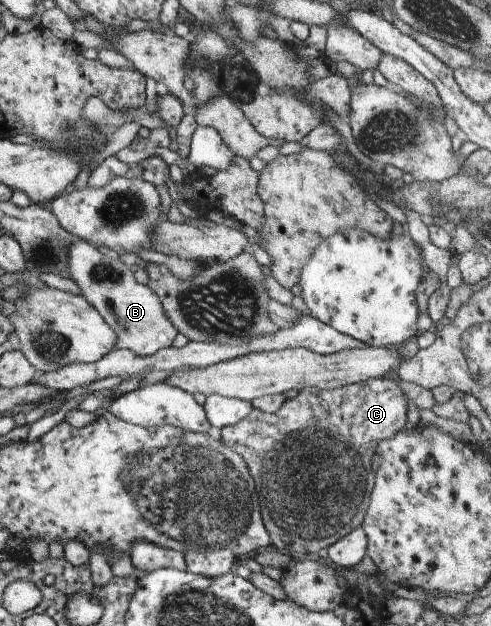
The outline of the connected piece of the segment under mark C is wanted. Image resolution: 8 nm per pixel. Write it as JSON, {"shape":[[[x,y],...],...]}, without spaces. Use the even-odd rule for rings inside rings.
{"shape":[[[386,376],[383,378],[367,379],[367,381],[353,383],[333,390],[307,387],[299,392],[296,397],[293,397],[293,399],[286,399],[275,413],[267,413],[253,408],[252,413],[241,419],[239,423],[226,426],[217,432],[225,446],[231,447],[232,451],[243,457],[251,476],[254,478],[256,491],[260,495],[262,521],[266,531],[269,533],[272,541],[271,545],[274,549],[279,550],[287,547],[287,541],[285,541],[287,533],[303,533],[303,547],[307,545],[307,553],[317,553],[321,549],[329,548],[333,543],[337,543],[341,537],[345,537],[347,533],[351,533],[353,529],[361,526],[363,517],[365,517],[365,513],[367,512],[369,495],[371,495],[373,485],[375,485],[375,472],[372,467],[375,445],[381,439],[391,439],[393,435],[397,435],[401,429],[406,427],[409,402],[409,397],[403,392],[403,387],[395,379]]]}

